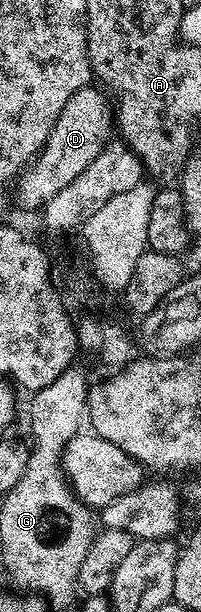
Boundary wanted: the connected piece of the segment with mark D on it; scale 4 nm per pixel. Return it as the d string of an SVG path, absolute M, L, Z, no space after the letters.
M90 84L73 94L55 119L50 136L37 154L34 166L18 179L20 204L27 210L42 209L54 194L69 186L97 158L97 154L106 147L112 128L113 112L108 97L100 87Z

